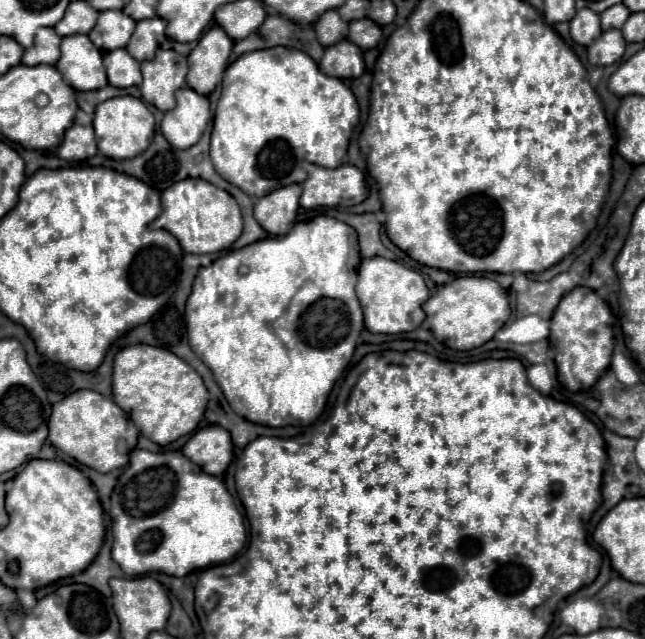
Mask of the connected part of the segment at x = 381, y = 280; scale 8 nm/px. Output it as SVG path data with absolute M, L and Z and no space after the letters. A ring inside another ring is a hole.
M384 257L362 259L362 265L358 269L356 295L364 309L364 323L370 333L396 335L396 333L414 331L416 327L420 327L420 323L426 317L422 305L428 299L428 287L422 275L414 269L408 269Z

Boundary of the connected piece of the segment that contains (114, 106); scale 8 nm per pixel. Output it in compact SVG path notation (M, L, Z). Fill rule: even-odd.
M130 95L114 97L96 107L94 131L98 141L98 151L110 159L130 159L144 153L154 137L154 115L148 107Z

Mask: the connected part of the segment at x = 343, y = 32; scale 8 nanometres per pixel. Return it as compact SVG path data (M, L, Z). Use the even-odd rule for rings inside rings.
M330 9L318 19L316 35L318 35L318 41L324 47L330 47L330 45L334 45L334 43L348 37L348 23L340 19L336 9Z

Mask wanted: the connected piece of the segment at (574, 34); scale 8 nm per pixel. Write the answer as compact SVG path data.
M580 9L570 21L570 37L578 45L590 45L596 37L600 37L600 33L600 17L596 13L590 13L590 9Z

